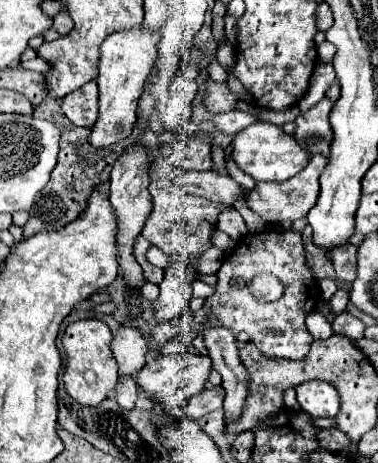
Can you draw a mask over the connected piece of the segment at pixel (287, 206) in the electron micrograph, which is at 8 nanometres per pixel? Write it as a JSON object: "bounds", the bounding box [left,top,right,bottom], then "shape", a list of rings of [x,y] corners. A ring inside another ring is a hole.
{"bounds":[247,155,327,223],"shape":[[[311,155],[307,167],[303,171],[299,171],[295,177],[291,177],[283,183],[257,183],[247,193],[247,207],[253,213],[257,213],[263,221],[269,221],[269,223],[297,221],[297,219],[305,217],[319,197],[319,177],[321,177],[325,167],[327,167],[327,157]]]}

